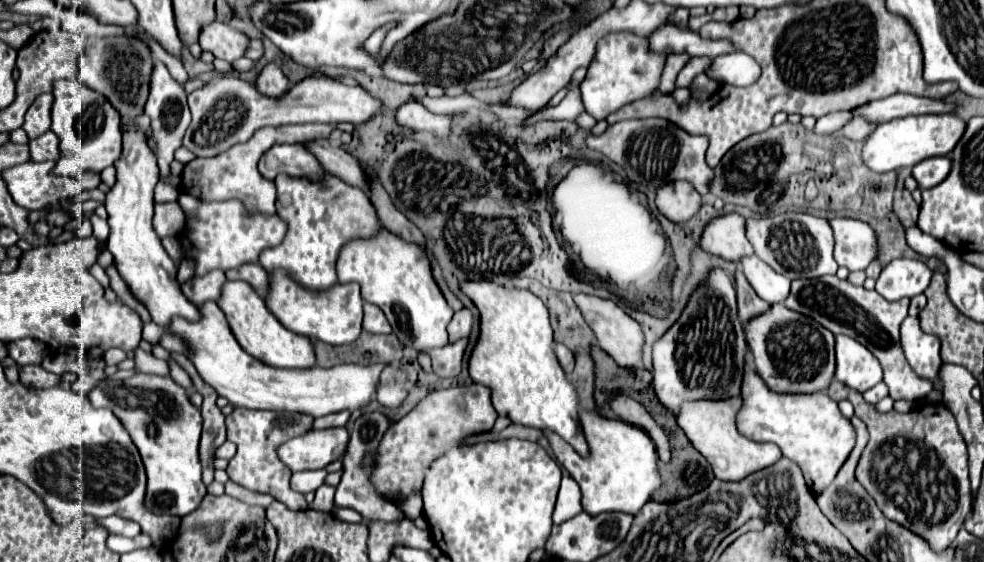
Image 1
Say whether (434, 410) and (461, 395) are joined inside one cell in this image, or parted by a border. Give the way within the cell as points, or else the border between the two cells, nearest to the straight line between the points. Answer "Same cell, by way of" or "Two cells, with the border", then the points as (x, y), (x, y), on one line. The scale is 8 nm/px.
Same cell, by way of (449, 410)

